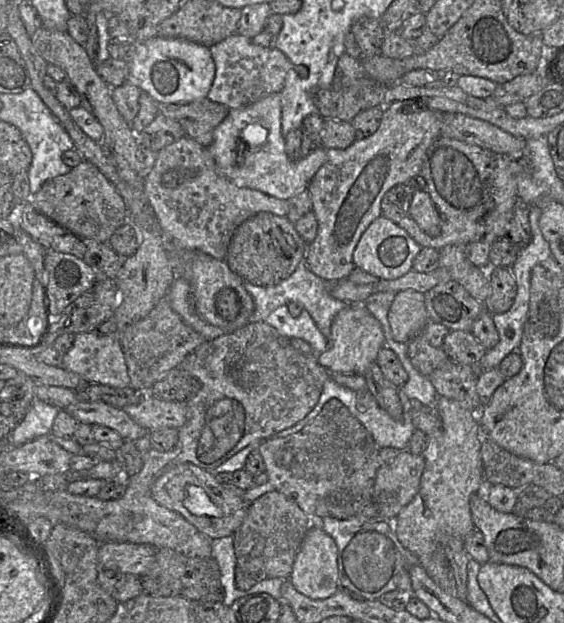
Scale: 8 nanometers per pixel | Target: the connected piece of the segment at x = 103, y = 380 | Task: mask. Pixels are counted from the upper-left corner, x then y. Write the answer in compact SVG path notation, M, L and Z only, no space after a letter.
M95 332L75 334L72 347L64 354L63 367L79 374L90 384L101 384L112 388L130 386L125 357L117 335L100 335Z

